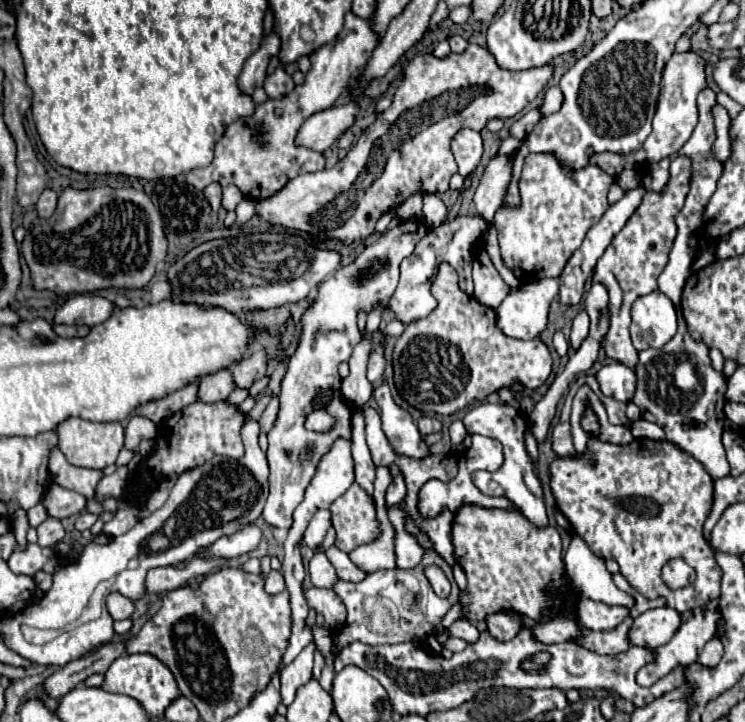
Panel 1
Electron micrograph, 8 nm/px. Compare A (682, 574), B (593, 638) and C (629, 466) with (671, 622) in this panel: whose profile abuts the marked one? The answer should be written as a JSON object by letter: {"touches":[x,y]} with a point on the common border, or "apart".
{"A":"apart","B":{"touches":[629,631]},"C":{"touches":[675,610]}}

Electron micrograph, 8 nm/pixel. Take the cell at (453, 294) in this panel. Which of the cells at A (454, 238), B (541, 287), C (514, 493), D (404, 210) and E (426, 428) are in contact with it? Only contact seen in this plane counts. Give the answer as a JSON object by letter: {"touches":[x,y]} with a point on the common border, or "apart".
{"A":{"touches":[434,296]},"B":{"touches":[506,334]},"C":{"touches":[478,403]},"D":"apart","E":{"touches":[431,415]}}

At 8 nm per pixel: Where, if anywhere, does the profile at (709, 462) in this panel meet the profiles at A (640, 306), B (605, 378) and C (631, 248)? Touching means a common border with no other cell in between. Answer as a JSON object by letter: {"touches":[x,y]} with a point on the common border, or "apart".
{"A":{"touches":[667,341]},"B":{"touches":[636,383]},"C":{"touches":[637,360]}}

